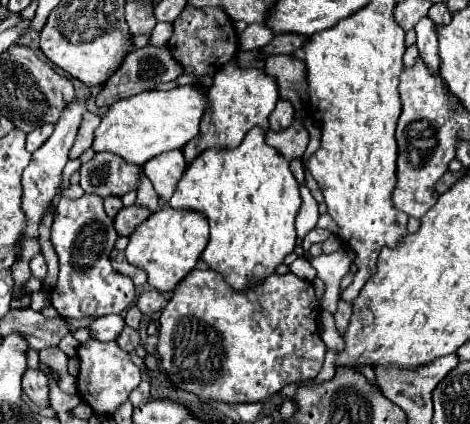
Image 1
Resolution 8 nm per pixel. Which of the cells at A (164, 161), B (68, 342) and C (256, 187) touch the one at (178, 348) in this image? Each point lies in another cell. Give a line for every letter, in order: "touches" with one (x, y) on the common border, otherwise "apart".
A: apart
B: apart
C: touches (232, 288)

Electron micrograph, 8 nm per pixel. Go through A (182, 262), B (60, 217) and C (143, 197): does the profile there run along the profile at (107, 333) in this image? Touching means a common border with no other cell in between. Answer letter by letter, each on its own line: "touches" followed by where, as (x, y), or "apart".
A: apart
B: touches (109, 314)
C: apart

